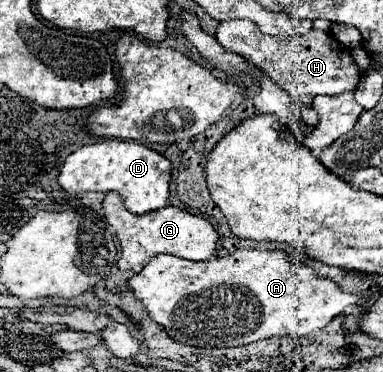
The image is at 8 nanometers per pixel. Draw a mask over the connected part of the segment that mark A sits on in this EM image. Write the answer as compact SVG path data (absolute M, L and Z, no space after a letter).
M237 250L223 258L207 262L189 262L171 254L155 256L149 264L129 280L129 288L149 310L151 318L161 324L173 340L201 348L233 348L265 340L271 336L307 336L327 326L347 306L357 302L357 296L345 292L333 280L319 276L311 266L297 266L285 250Z

